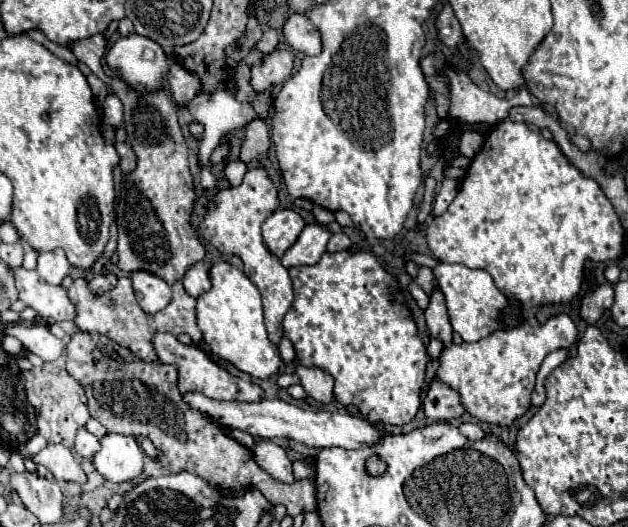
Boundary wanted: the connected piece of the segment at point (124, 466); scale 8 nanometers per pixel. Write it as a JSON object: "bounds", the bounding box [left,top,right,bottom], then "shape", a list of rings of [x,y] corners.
{"bounds":[92,434,144,484],"shape":[[[106,434],[100,444],[102,448],[92,458],[92,464],[108,482],[120,484],[140,476],[144,452],[132,436]]]}

